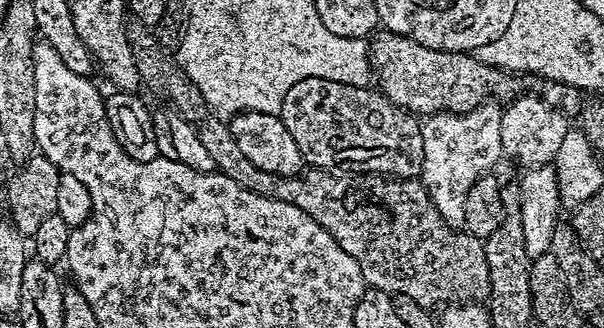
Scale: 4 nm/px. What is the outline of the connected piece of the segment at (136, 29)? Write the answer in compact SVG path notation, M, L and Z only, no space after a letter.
M132 18L127 25L127 36L133 49L133 61L137 61L137 73L142 86L148 87L153 94L160 95L165 102L172 103L175 106L172 107L174 114L185 117L185 121L193 125L201 145L205 145L209 157L213 157L218 174L237 181L237 185L261 197L285 201L309 213L309 217L313 217L317 225L324 227L339 242L341 249L345 249L345 253L349 253L349 257L353 257L353 261L361 265L361 273L368 288L384 291L392 297L413 297L417 305L428 309L435 309L435 306L438 308L440 305L455 305L460 301L483 301L490 296L489 261L483 248L484 240L468 234L466 230L450 227L437 213L425 185L419 179L397 179L366 173L336 173L322 169L307 169L289 177L265 173L265 169L257 169L257 165L253 165L253 161L249 161L249 157L241 153L230 126L213 113L205 97L201 97L201 89L197 89L197 85L193 85L193 81L187 76L187 71L181 69L178 58L156 41L152 28L144 25L140 19Z

